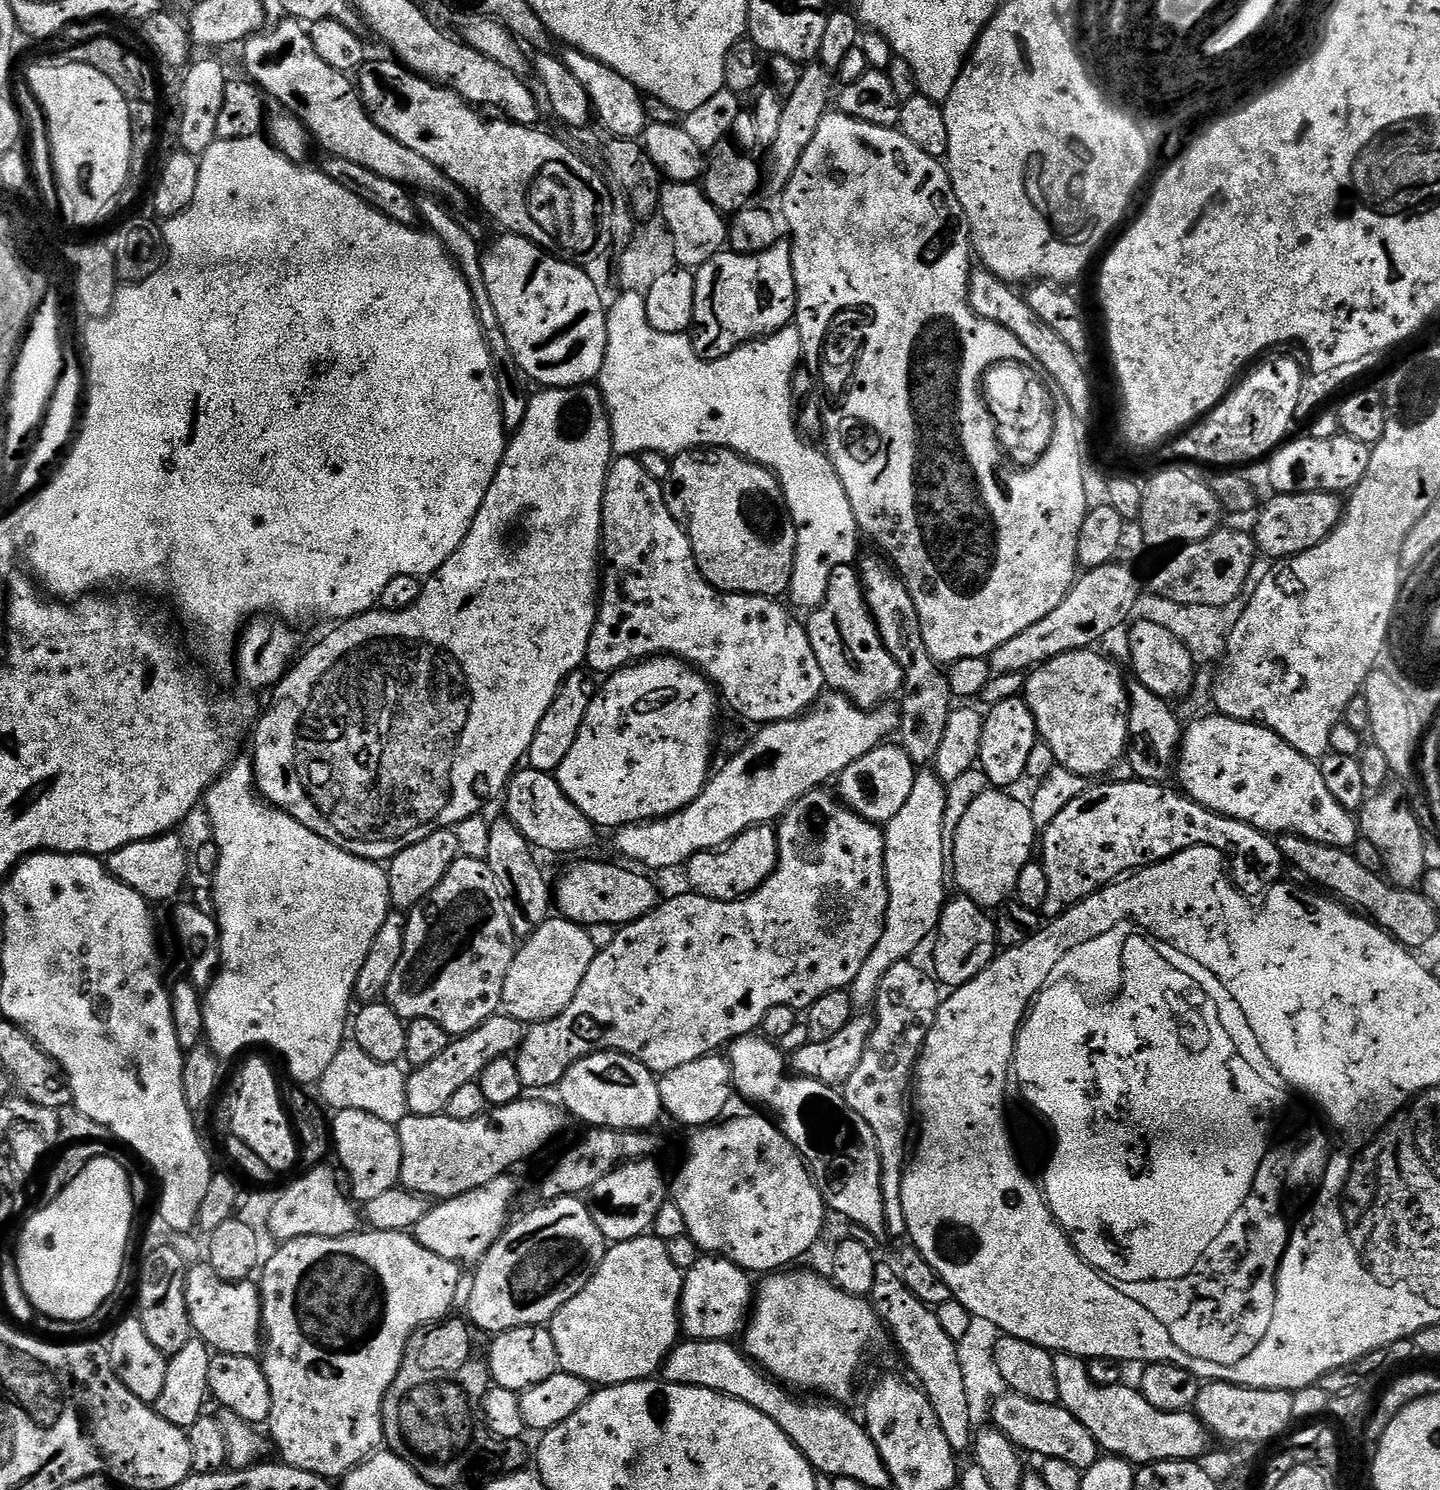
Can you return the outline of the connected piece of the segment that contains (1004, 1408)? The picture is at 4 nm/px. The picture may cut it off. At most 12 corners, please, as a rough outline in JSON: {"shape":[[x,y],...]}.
{"shape":[[1004,1394],[991,1423],[1017,1449],[1081,1470],[1102,1455],[1059,1403]]}

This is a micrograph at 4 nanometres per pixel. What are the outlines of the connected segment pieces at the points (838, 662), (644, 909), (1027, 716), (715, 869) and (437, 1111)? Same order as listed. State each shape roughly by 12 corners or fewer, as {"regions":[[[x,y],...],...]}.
{"regions":[[[852,564],[806,627],[825,685],[871,710],[903,689]],[[600,860],[554,884],[575,924],[633,924],[658,906],[656,884]],[[1023,695],[989,707],[978,768],[993,789],[1025,779],[1038,742]],[[759,824],[688,859],[687,887],[742,900],[776,870],[777,829]],[[497,1014],[407,1073],[408,1111],[439,1116],[526,1028]]]}

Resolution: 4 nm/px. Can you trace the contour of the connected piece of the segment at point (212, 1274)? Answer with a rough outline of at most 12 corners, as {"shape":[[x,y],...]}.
{"shape":[[211,1264],[186,1278],[192,1331],[213,1353],[262,1348],[260,1289],[220,1280]]}

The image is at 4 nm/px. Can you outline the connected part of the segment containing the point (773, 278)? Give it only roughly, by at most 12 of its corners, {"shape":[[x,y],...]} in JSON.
{"shape":[[792,249],[695,269],[692,349],[721,360],[796,318]]}

